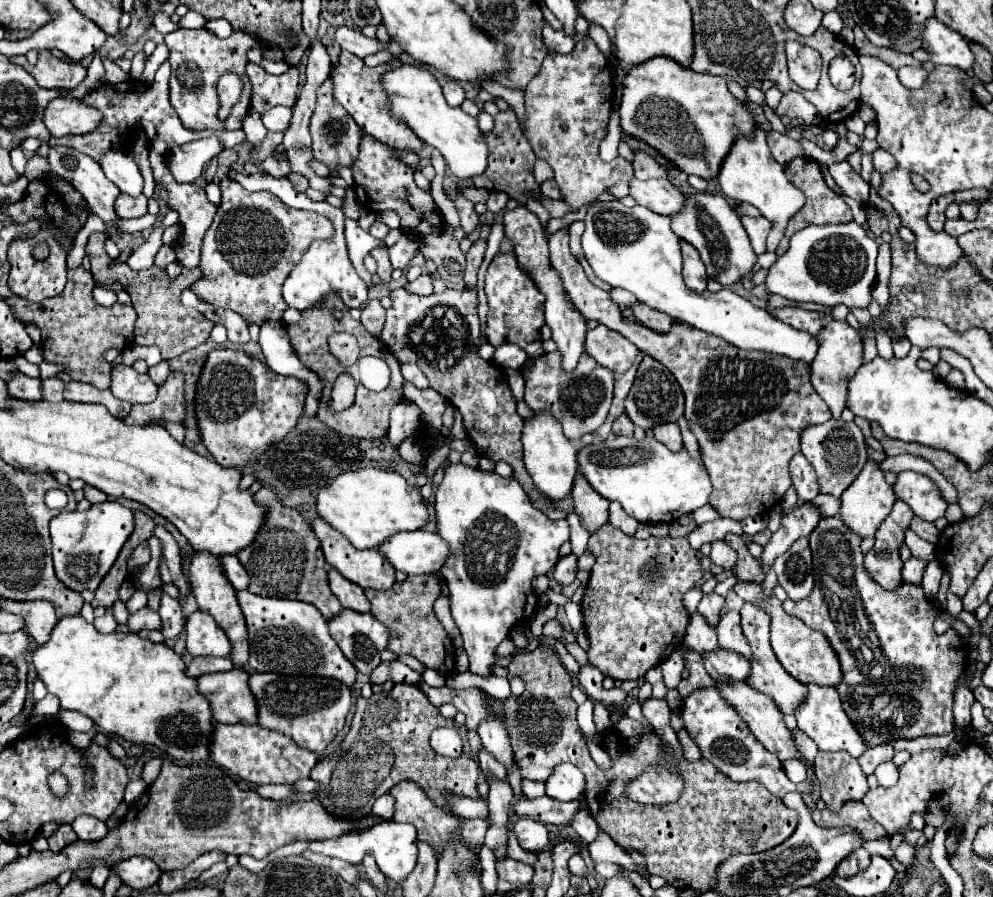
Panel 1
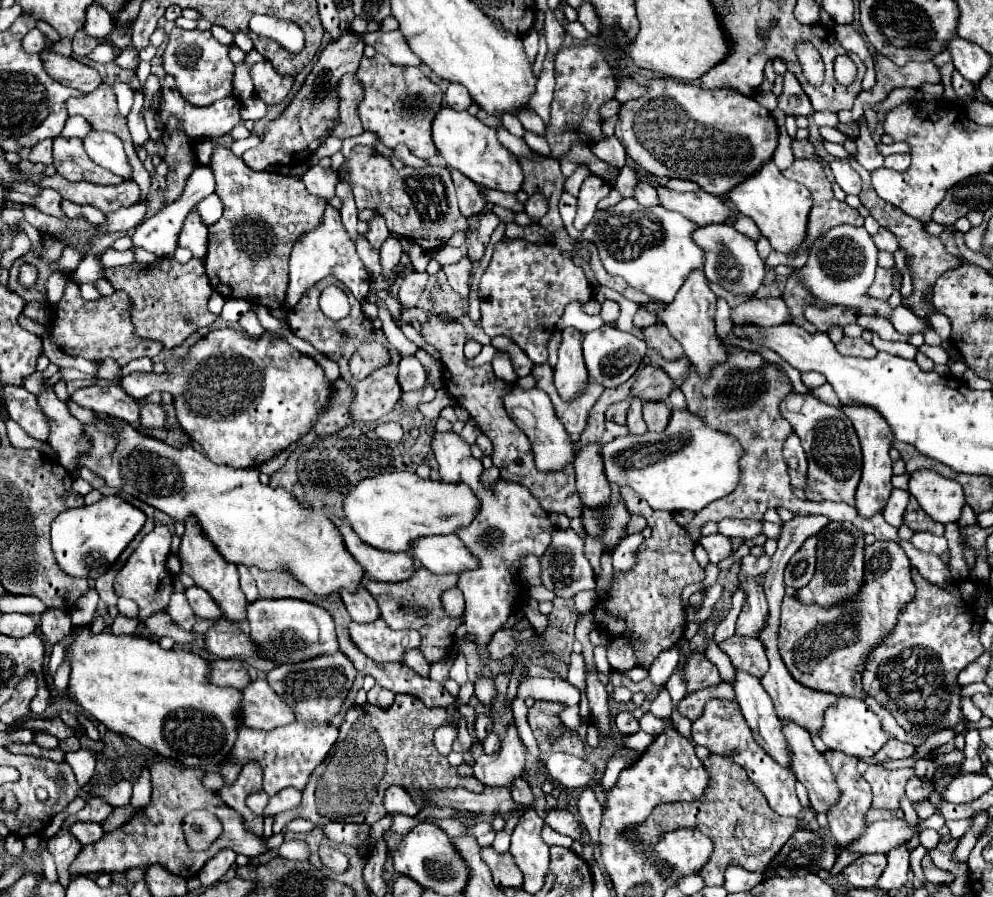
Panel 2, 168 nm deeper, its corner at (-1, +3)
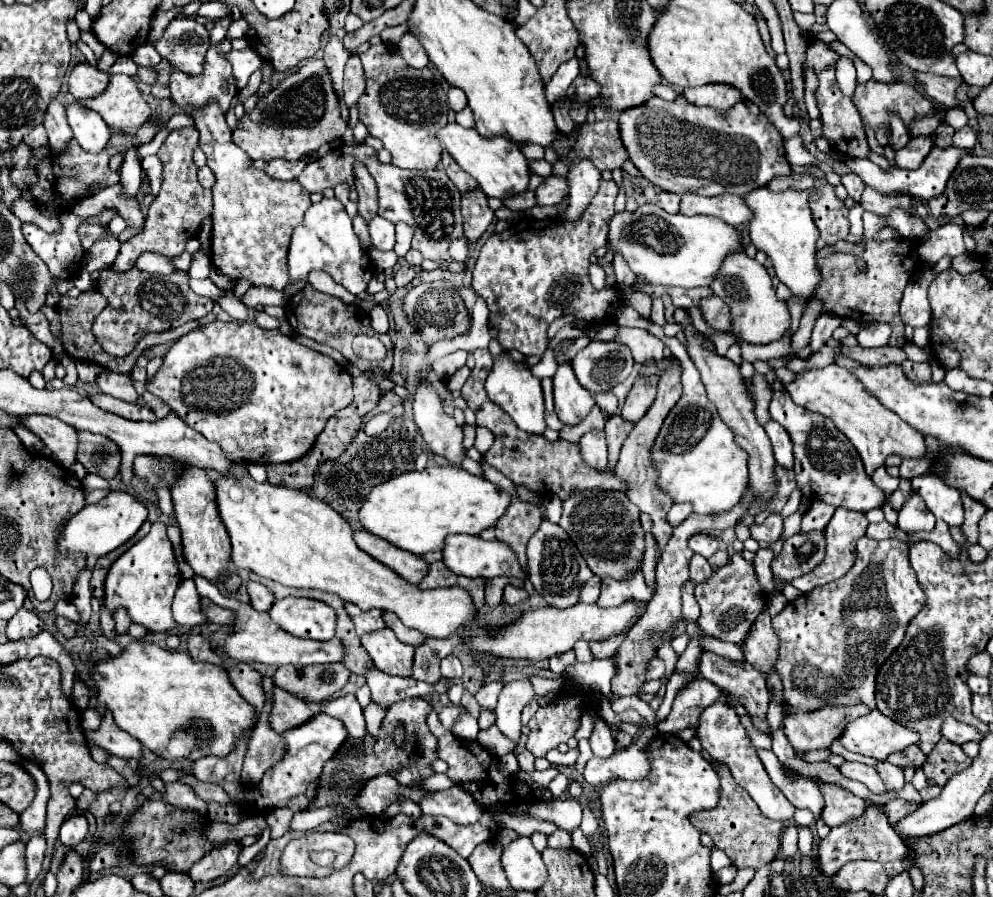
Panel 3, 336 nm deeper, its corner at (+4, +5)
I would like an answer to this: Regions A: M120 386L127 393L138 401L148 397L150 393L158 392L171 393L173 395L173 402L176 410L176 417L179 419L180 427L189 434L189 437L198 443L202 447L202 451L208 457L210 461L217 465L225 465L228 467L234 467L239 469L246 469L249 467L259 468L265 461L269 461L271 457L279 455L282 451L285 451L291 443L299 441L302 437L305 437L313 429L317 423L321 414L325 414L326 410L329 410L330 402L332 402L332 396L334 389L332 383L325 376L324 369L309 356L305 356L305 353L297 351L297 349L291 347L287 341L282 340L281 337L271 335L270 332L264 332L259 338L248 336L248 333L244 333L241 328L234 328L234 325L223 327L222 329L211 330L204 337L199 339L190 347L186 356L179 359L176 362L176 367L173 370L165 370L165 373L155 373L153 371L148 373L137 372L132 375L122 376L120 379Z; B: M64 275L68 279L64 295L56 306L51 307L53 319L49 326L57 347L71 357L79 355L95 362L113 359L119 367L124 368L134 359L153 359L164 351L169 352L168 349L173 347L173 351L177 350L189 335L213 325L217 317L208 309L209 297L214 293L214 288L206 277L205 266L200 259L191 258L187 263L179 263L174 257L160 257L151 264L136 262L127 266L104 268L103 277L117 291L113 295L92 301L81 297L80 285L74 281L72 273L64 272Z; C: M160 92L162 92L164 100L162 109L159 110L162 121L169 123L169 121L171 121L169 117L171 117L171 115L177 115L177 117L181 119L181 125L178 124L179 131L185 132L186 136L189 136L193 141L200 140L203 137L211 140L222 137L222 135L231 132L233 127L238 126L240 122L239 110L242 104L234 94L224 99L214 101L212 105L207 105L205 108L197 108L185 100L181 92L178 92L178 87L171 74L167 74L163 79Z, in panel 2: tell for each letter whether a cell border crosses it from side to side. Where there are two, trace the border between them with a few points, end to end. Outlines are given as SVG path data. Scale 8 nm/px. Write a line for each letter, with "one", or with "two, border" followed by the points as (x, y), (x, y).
A: one
B: two, border (117, 291), (122, 290), (130, 301), (133, 333), (139, 339), (158, 340), (164, 350)
C: one

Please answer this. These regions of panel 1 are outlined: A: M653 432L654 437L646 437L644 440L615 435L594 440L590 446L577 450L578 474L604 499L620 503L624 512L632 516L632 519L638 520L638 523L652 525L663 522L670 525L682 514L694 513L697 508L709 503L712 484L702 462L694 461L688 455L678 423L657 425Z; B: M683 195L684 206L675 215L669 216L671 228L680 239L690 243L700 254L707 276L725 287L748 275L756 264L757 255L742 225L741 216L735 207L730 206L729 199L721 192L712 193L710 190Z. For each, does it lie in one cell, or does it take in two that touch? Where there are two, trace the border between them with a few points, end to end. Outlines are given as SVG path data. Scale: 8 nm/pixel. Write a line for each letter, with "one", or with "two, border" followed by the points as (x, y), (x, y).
A: two, border (652, 437), (663, 443), (671, 451), (684, 449)
B: one

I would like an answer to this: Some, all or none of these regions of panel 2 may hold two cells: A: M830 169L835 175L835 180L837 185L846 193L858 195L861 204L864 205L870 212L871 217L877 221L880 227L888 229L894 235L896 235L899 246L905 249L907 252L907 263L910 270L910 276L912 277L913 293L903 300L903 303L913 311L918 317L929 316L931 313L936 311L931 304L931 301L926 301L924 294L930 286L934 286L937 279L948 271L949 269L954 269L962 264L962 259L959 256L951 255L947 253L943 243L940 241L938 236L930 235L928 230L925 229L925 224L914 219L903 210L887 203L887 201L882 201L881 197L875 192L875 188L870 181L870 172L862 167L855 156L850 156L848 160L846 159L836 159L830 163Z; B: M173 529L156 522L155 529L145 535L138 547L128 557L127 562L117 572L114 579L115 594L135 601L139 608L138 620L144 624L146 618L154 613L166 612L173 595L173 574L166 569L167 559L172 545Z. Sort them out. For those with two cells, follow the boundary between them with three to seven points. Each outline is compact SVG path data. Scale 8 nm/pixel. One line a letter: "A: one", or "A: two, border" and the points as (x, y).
A: two, border (848, 160), (850, 166), (861, 179), (861, 189), (858, 195)
B: one

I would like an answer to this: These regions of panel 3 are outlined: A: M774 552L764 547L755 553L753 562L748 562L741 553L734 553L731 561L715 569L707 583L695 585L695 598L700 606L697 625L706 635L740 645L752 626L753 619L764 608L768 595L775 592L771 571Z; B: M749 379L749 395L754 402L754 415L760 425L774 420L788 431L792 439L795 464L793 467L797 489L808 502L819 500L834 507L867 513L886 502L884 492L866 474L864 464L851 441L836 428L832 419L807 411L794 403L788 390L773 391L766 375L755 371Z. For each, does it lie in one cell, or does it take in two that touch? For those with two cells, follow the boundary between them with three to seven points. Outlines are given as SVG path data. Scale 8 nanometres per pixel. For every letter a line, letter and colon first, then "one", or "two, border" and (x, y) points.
A: two, border (753, 562), (752, 566), (757, 582), (767, 595)
B: two, border (773, 391), (768, 404), (768, 414), (772, 419)

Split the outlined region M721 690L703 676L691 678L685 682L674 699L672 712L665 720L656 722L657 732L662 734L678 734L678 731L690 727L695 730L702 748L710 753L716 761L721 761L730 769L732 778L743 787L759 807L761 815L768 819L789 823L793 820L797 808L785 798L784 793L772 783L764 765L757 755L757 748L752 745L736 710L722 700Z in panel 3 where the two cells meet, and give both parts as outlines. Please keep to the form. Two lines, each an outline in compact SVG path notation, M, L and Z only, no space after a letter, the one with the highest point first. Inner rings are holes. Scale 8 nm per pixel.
M703 676L692 677L679 689L670 715L665 720L656 722L657 732L678 734L678 731L687 727L695 730L702 710L722 699L721 690L712 680Z
M719 701L709 705L700 714L695 729L695 737L698 737L702 748L710 753L716 761L721 761L730 769L732 778L743 787L752 797L753 802L759 807L761 815L768 819L789 823L793 820L797 808L785 798L784 793L772 783L764 765L757 755L757 748L752 745L736 710L725 701Z

